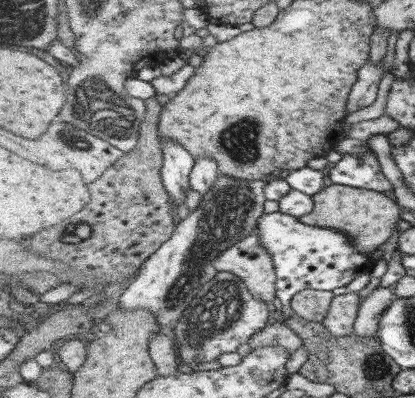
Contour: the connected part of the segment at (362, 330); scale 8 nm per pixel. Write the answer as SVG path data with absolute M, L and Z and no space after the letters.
M395 285L373 290L361 302L359 315L355 322L355 332L358 336L377 336L380 319L386 308L392 305L392 299L396 299Z

